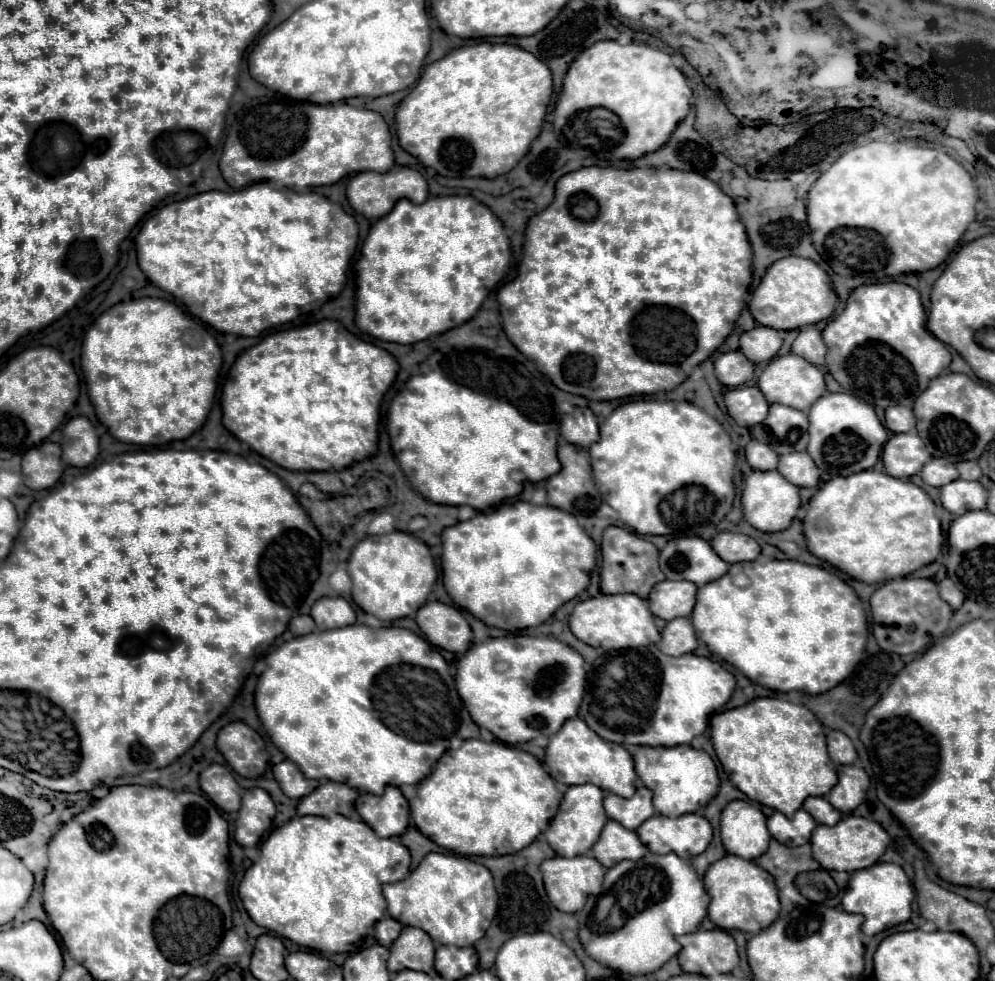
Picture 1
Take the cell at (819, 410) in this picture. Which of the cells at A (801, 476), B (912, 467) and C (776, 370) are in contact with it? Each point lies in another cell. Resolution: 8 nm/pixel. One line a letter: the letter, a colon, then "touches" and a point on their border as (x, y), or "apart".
A: touches (814, 462)
B: touches (882, 447)
C: touches (814, 401)

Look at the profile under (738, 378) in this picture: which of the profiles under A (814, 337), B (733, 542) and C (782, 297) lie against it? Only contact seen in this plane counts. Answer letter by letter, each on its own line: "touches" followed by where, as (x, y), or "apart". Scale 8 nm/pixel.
A: apart
B: apart
C: apart

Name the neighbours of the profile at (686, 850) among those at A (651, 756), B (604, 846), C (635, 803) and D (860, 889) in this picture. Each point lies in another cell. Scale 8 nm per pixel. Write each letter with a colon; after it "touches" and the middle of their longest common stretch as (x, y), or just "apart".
A: touches (677, 816)
B: touches (641, 840)
C: touches (645, 820)
D: apart

